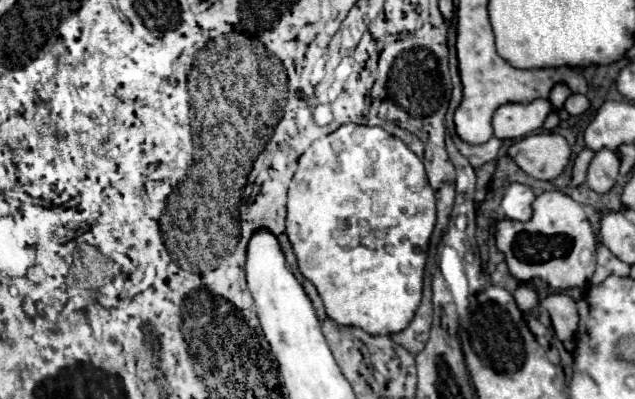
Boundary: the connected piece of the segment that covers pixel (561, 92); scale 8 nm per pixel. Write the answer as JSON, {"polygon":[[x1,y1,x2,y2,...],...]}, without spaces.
{"polygon":[[559,82,559,84,553,86,553,90,551,90,551,94,549,94,549,102,553,104,555,110,559,110,559,108,563,106,563,102,567,100,567,96,571,96,569,86,567,86,565,82]]}

